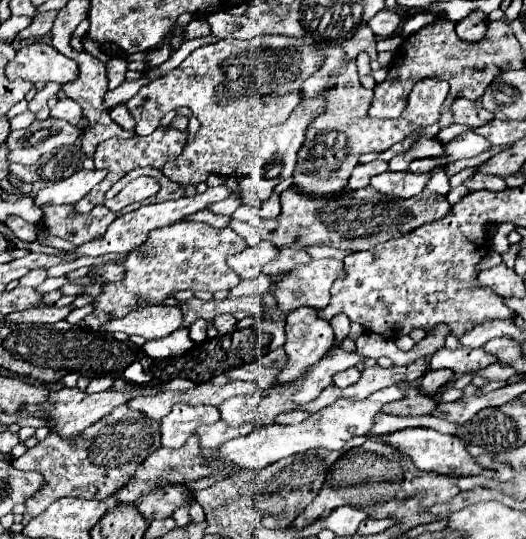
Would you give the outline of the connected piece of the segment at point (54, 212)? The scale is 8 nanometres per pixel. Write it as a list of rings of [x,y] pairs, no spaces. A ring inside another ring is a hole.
[[[73,204],[67,206],[41,206],[43,208],[43,228],[49,234],[65,238],[75,246],[83,242],[101,238],[109,224],[121,216],[121,212],[111,212],[103,204],[95,206],[91,212],[73,214]]]

